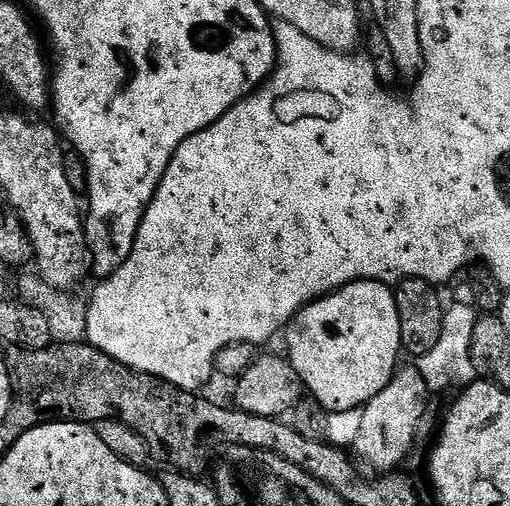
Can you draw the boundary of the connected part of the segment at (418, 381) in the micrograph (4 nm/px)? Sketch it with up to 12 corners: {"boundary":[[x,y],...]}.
{"boundary":[[402,365],[362,408],[355,456],[390,473],[419,438],[424,378]]}

